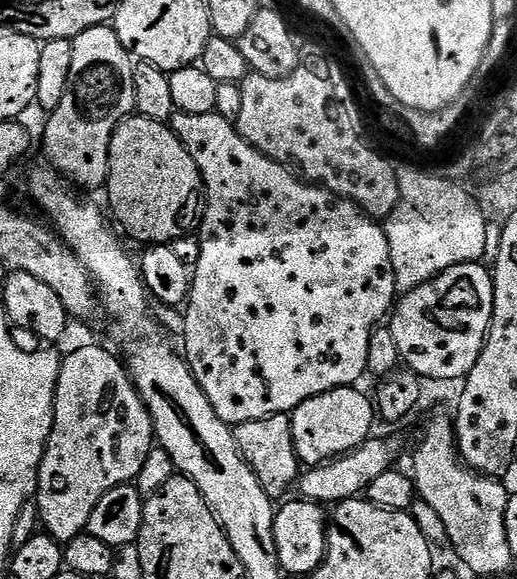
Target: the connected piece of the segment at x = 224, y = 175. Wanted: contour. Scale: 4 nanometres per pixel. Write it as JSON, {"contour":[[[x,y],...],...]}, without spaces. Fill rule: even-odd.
{"contour":[[[216,111],[209,114],[176,112],[169,121],[169,127],[185,146],[185,150],[189,150],[189,158],[193,158],[197,166],[201,188],[205,193],[205,207],[201,212],[201,227],[198,229],[199,261],[193,264],[191,295],[187,297],[185,305],[185,334],[181,338],[181,344],[187,365],[197,378],[201,390],[205,390],[205,398],[209,398],[209,406],[213,406],[217,418],[234,426],[266,416],[276,416],[282,412],[290,414],[297,406],[301,406],[301,402],[309,398],[320,396],[329,390],[358,385],[358,380],[367,372],[371,331],[388,319],[397,300],[393,258],[389,258],[389,242],[384,225],[378,219],[362,212],[351,200],[338,196],[328,188],[321,188],[318,184],[307,183],[290,168],[281,166],[273,158],[261,154],[261,150],[245,142],[245,138],[232,121]]]}

